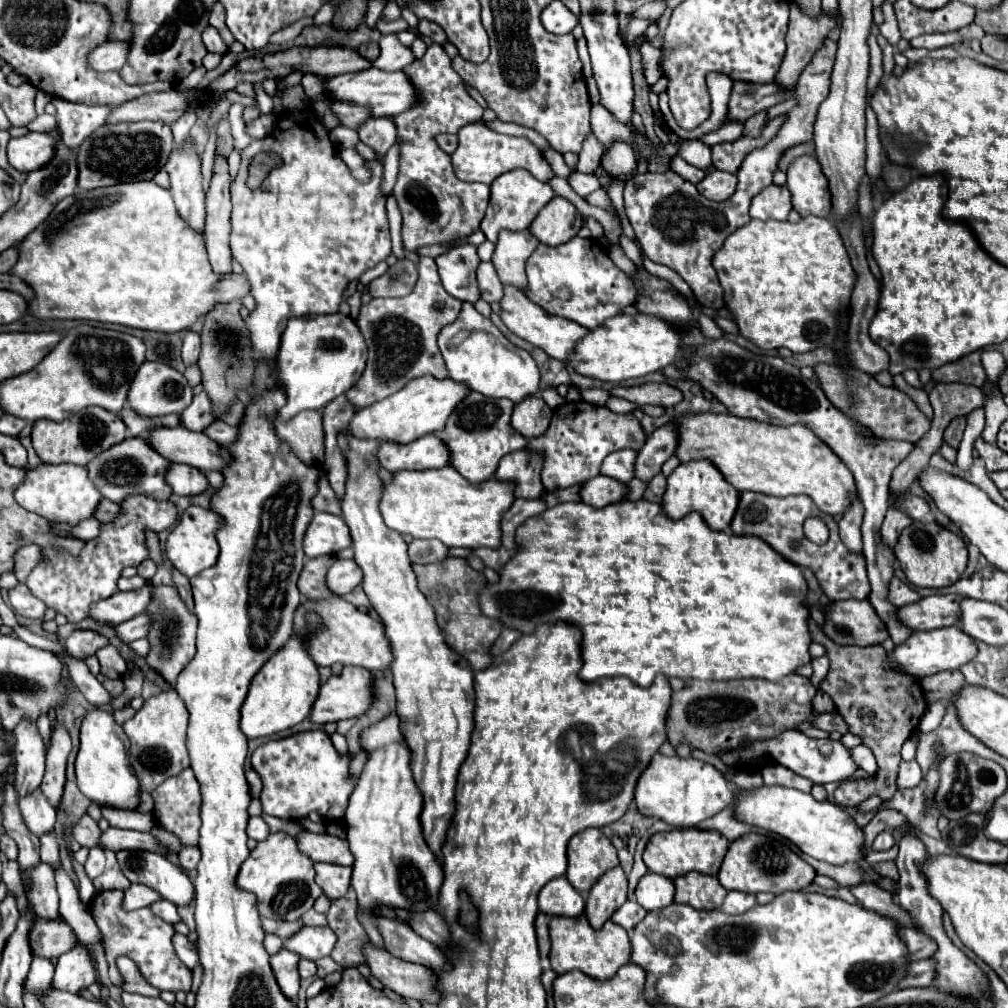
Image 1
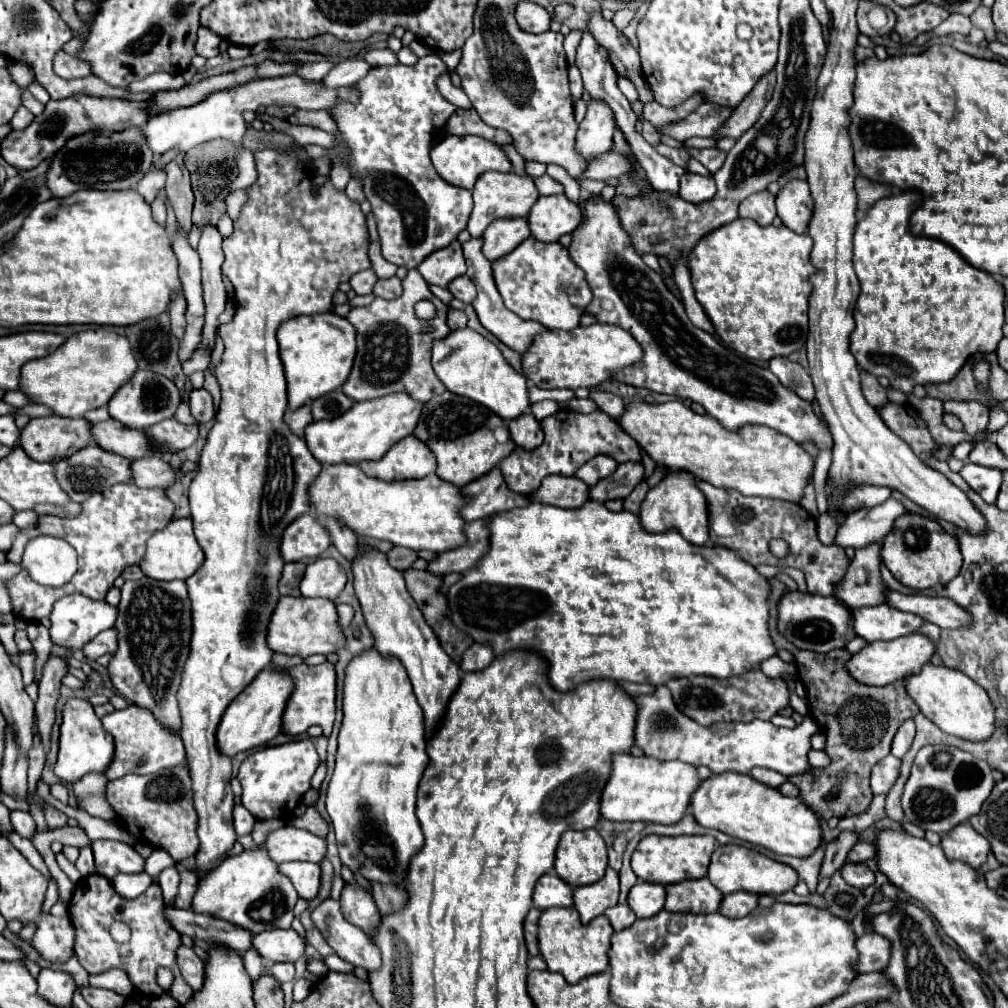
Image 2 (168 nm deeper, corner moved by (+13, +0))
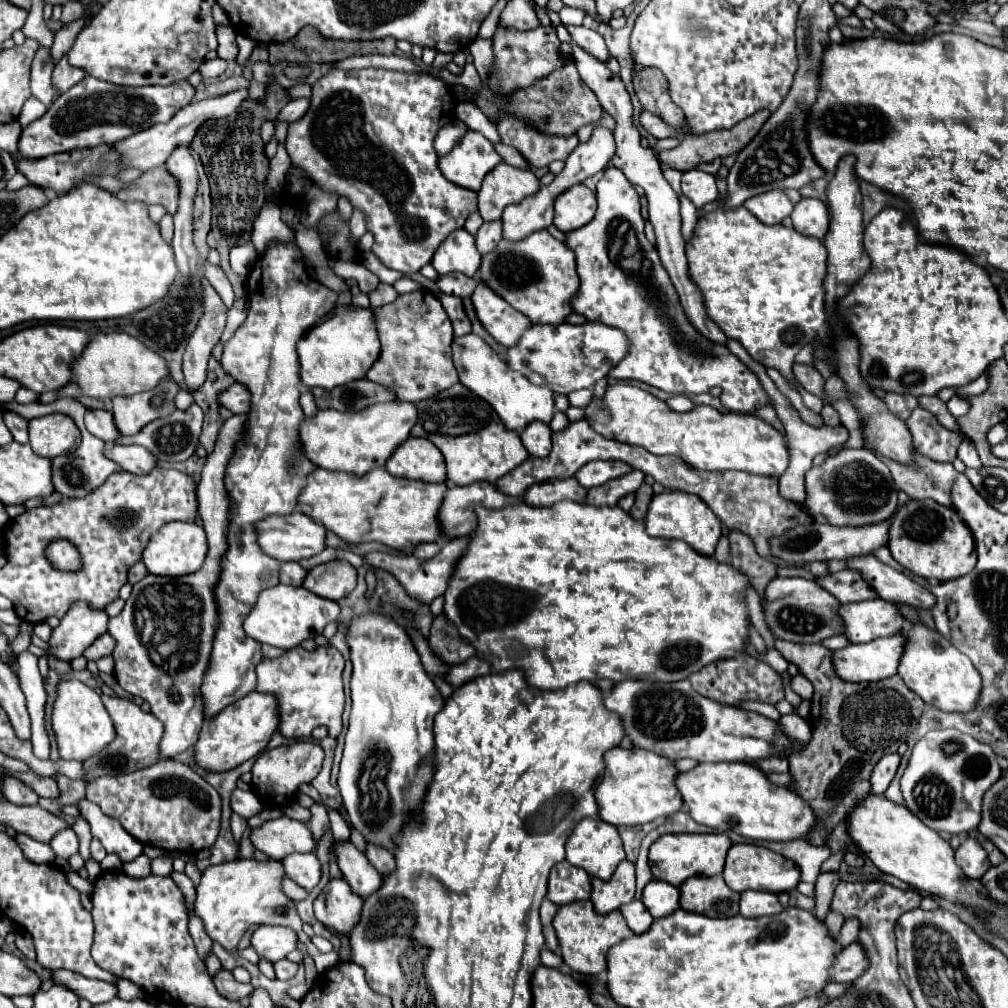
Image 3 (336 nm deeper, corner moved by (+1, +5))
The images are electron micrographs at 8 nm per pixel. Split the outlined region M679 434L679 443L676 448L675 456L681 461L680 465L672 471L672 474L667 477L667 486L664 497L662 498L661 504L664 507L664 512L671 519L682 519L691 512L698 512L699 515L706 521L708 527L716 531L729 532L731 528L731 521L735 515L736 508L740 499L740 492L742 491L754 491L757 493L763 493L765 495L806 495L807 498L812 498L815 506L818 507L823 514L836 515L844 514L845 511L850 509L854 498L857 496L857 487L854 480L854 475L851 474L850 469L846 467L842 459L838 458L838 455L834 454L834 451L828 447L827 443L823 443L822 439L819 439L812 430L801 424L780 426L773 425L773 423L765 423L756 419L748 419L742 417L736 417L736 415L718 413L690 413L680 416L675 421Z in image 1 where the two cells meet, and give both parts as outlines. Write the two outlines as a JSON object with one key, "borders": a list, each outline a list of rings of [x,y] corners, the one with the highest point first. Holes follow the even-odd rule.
{"borders":[[[[690,413],[680,416],[675,421],[679,434],[679,443],[675,456],[681,462],[696,459],[708,459],[716,465],[724,478],[736,488],[738,492],[754,491],[765,495],[806,495],[812,498],[815,506],[823,514],[844,514],[850,509],[857,496],[854,475],[846,467],[842,459],[823,443],[812,430],[801,424],[780,426],[765,423],[756,419],[736,417],[736,415],[718,413]]],[[[708,459],[680,462],[667,477],[667,486],[661,504],[671,519],[682,519],[691,512],[698,512],[708,527],[729,532],[740,499],[740,492],[724,478],[720,470]]]]}

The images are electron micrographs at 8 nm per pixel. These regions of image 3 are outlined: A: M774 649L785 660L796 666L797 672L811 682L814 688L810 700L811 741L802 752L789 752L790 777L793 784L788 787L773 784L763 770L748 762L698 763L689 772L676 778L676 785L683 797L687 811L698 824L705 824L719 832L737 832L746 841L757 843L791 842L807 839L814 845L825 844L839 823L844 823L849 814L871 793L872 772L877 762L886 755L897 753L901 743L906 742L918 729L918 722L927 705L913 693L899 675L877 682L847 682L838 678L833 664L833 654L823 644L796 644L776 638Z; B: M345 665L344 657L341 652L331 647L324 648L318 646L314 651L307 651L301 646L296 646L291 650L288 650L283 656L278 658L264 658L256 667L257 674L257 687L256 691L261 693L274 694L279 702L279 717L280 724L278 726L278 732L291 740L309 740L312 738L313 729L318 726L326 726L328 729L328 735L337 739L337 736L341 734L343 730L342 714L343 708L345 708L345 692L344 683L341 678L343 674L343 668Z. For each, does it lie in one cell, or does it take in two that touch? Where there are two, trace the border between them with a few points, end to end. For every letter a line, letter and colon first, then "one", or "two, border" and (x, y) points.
A: two, border (789, 786), (804, 799), (816, 816), (816, 823), (806, 838)
B: one

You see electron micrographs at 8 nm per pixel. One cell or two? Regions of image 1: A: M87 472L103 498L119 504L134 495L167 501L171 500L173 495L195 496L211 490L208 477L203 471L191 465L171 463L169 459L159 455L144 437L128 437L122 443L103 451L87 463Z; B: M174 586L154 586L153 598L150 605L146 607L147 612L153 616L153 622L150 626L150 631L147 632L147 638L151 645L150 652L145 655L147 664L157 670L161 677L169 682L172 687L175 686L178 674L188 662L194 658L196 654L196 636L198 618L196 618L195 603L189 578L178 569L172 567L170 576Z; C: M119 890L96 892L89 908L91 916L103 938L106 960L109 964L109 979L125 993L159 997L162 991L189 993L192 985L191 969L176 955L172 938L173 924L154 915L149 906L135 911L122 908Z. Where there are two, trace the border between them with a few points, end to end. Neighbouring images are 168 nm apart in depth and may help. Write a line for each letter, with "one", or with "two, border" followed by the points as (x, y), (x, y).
A: two, border (171, 463), (165, 472), (164, 478), (174, 494)
B: two, border (174, 585), (181, 601), (193, 613)
C: two, border (121, 987), (122, 976), (116, 961), (125, 955), (137, 966), (139, 974), (161, 991)

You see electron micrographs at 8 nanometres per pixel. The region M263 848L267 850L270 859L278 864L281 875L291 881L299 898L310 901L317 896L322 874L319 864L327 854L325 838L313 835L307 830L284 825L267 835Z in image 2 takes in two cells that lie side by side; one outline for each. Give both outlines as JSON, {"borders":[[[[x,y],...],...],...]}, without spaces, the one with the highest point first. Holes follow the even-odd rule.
{"borders":[[[[286,825],[271,831],[263,848],[267,850],[270,859],[277,864],[293,861],[320,864],[327,854],[325,838]]],[[[293,861],[278,864],[281,875],[287,877],[299,898],[310,901],[317,896],[320,887],[319,864],[307,861]]]]}

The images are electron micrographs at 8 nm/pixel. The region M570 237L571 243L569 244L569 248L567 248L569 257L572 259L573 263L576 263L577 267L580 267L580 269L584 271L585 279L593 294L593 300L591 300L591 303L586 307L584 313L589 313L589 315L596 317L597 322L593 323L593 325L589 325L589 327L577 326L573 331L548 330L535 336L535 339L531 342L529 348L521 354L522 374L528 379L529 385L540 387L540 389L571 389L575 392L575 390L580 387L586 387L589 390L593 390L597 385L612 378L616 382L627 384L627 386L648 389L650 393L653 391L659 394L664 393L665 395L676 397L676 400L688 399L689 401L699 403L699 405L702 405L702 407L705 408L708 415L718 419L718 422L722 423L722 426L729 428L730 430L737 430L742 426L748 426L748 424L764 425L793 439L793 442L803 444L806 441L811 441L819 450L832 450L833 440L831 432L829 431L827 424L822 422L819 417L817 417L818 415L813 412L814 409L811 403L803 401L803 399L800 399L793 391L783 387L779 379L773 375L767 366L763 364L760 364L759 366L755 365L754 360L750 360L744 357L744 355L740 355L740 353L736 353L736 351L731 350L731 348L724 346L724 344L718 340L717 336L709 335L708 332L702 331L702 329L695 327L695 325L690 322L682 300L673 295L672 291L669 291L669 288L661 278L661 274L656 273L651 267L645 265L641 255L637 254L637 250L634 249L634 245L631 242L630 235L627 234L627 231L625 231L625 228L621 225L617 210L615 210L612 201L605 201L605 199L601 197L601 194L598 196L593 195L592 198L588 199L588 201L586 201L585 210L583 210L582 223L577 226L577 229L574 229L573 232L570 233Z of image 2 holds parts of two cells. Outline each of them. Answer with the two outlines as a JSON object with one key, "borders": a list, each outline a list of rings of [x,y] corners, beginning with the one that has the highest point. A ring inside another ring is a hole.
{"borders":[[[[601,194],[586,201],[583,210],[582,223],[570,233],[571,243],[567,251],[573,263],[585,273],[585,279],[593,294],[593,300],[586,307],[585,314],[597,318],[598,323],[621,327],[631,333],[641,344],[643,356],[624,370],[616,371],[612,379],[634,388],[648,389],[650,393],[672,395],[676,400],[688,399],[699,403],[708,415],[718,419],[722,426],[737,430],[748,424],[764,425],[793,439],[793,442],[811,441],[819,450],[832,450],[833,440],[827,424],[815,414],[813,405],[800,399],[797,394],[781,385],[779,379],[767,368],[755,365],[740,353],[724,346],[717,336],[709,335],[690,322],[685,312],[685,306],[678,297],[665,285],[661,274],[643,263],[641,255],[637,254],[631,242],[630,235],[621,225],[617,210],[612,201],[605,201]]],[[[593,323],[589,327],[577,326],[573,331],[548,330],[533,339],[529,348],[521,354],[522,374],[528,379],[529,385],[540,389],[571,389],[575,392],[580,387],[593,390],[594,387],[611,379],[616,371],[624,370],[643,356],[641,344],[632,337],[631,333],[621,327]]]]}

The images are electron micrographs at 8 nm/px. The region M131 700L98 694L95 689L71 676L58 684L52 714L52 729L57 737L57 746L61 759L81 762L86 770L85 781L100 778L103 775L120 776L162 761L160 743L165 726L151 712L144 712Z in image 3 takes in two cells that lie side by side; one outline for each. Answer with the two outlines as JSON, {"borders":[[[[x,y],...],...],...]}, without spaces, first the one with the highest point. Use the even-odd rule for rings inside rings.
{"borders":[[[[71,676],[59,682],[52,711],[52,729],[63,760],[84,763],[89,758],[97,757],[116,738],[115,726],[100,694]]],[[[101,695],[101,699],[115,726],[116,738],[100,754],[97,754],[97,757],[89,758],[88,761],[82,763],[86,770],[85,781],[100,778],[103,775],[129,774],[162,761],[160,743],[165,732],[163,723],[151,712],[144,712],[140,706],[129,699],[107,695]]]]}

